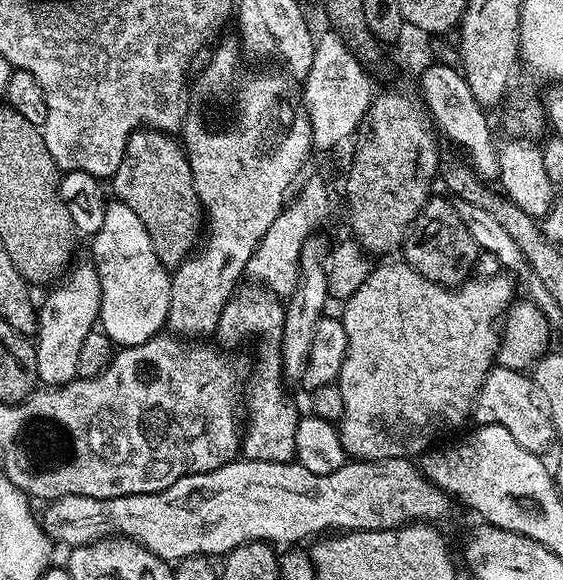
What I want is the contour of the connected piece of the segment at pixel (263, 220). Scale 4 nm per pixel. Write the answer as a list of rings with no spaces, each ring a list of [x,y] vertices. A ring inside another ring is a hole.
[[[235,45],[216,46],[210,62],[198,74],[193,74],[188,85],[186,116],[182,119],[180,141],[192,167],[196,195],[204,210],[204,240],[170,273],[166,325],[171,334],[182,339],[206,339],[209,333],[211,336],[217,330],[224,303],[228,303],[231,294],[243,280],[248,259],[252,259],[258,240],[264,231],[268,231],[268,227],[272,227],[276,215],[280,215],[283,205],[287,204],[286,192],[301,175],[302,164],[312,154],[312,129],[305,116],[299,115],[286,130],[274,126],[274,112],[285,99],[292,84],[291,78],[282,71],[253,73],[250,69],[242,69],[239,46]]]

